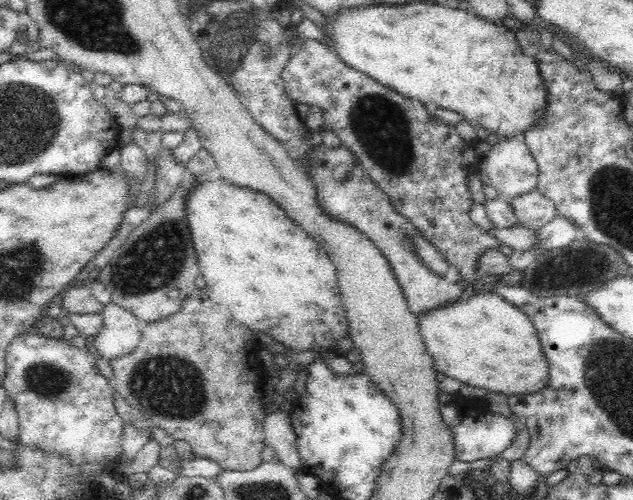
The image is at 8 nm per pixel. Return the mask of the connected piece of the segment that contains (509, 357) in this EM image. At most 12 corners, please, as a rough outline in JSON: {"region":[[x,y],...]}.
{"region":[[483,290],[416,314],[437,373],[542,390],[536,328]]}

